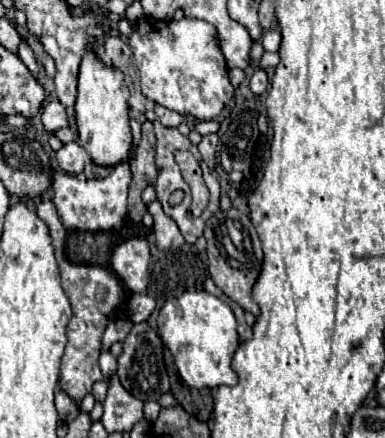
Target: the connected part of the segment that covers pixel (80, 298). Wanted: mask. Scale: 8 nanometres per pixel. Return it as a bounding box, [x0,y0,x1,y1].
[37,200,123,402]

